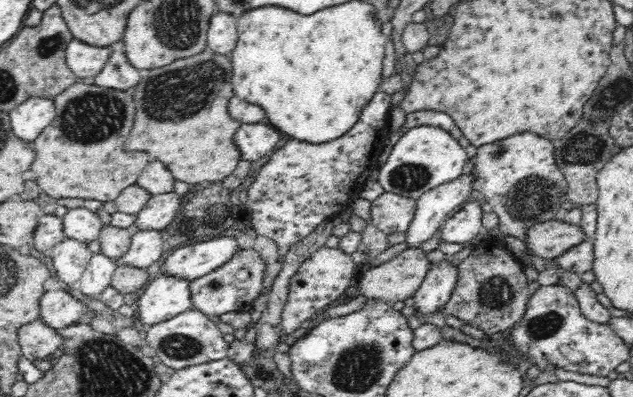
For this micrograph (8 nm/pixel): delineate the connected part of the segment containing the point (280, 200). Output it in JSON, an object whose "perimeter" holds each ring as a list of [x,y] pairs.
{"perimeter":[[[382,91],[377,92],[361,111],[359,120],[347,134],[323,144],[291,139],[271,154],[269,161],[260,168],[248,188],[247,208],[250,210],[252,229],[257,231],[258,235],[275,242],[279,254],[285,255],[292,244],[304,240],[309,234],[313,234],[320,224],[337,217],[353,204],[363,188],[367,174],[375,168],[375,160],[384,140],[383,126],[393,106],[391,99],[391,95]]]}

